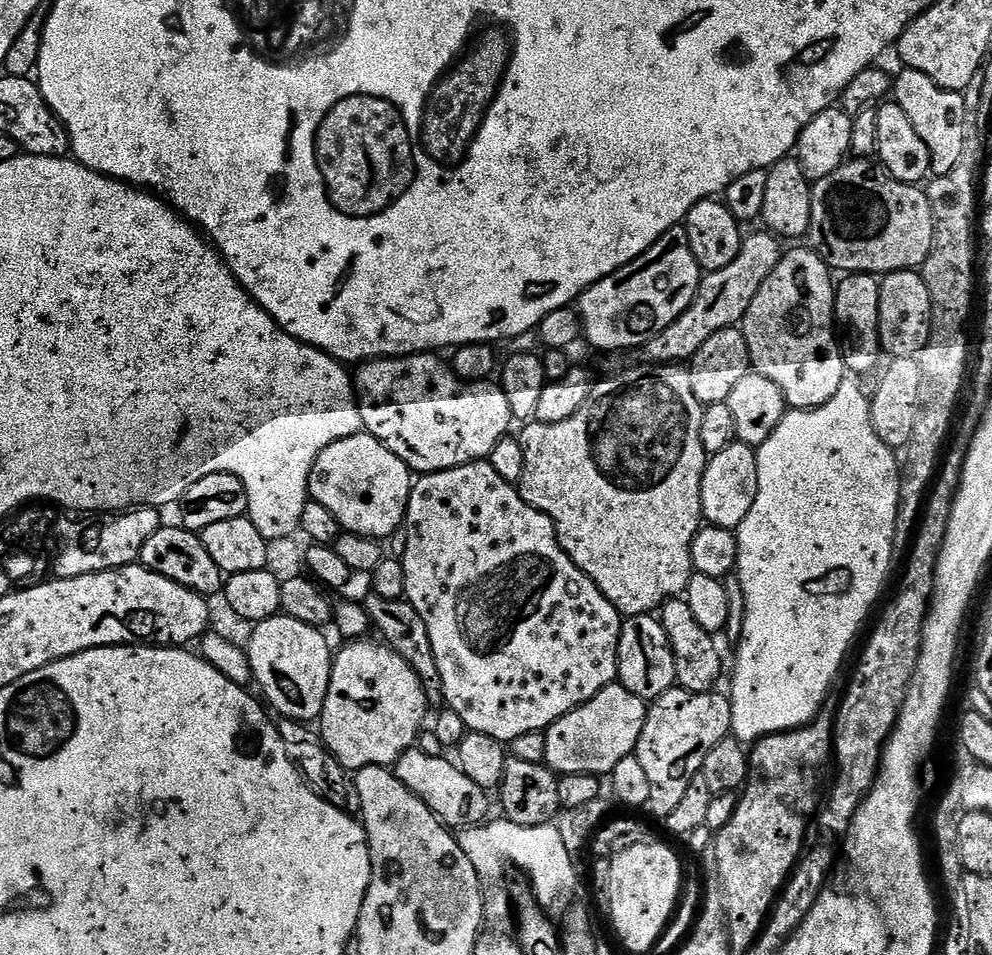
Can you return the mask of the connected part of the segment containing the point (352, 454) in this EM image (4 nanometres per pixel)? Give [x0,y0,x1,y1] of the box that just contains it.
[308,431,414,542]

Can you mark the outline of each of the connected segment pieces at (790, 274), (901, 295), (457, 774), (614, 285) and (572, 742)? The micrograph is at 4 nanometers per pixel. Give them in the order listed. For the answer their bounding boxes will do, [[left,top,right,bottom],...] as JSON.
[[742,247,846,410],[878,270,932,358],[394,746,489,830],[578,227,702,352],[544,684,649,777]]

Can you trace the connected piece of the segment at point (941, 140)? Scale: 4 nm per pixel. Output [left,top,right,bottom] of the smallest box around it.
[894,68,970,178]

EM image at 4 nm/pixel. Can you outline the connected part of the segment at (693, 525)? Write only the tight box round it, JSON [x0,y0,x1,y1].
[518,363,710,617]

